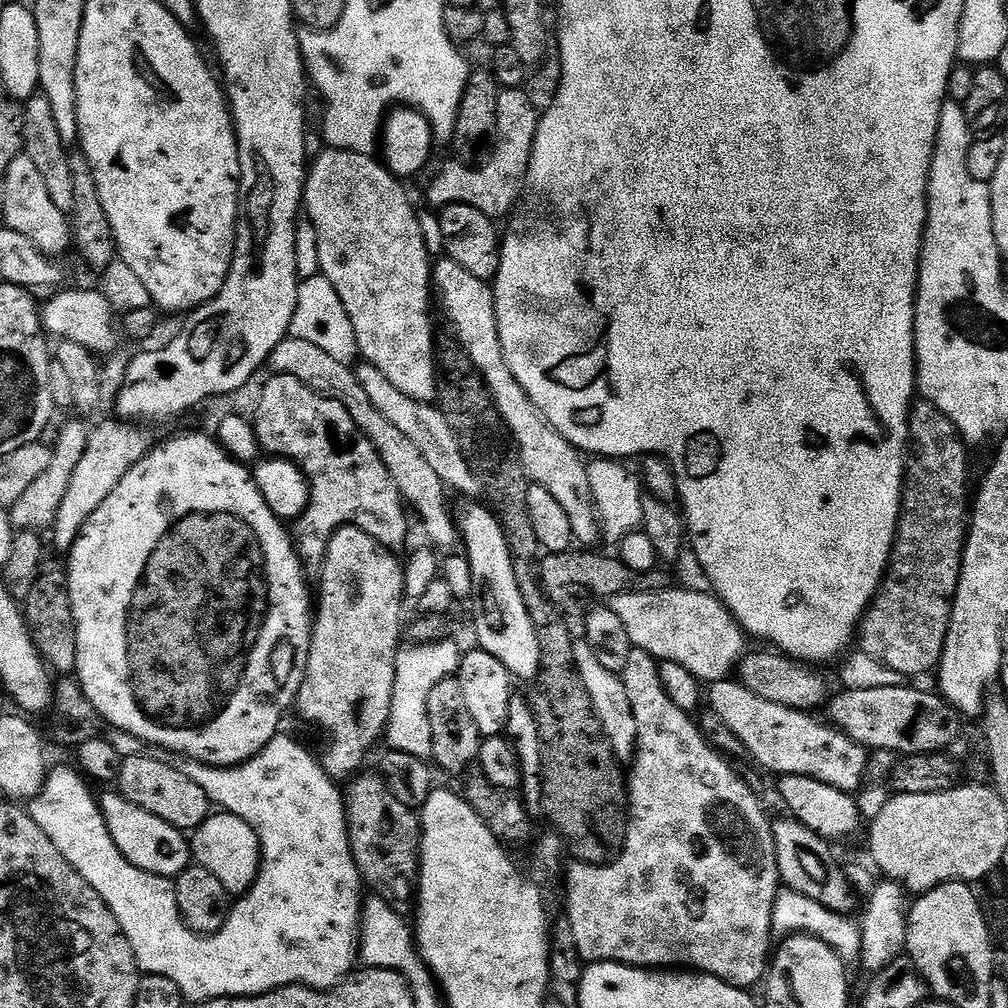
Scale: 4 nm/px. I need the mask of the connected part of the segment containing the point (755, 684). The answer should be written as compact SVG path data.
M764 650L768 652L745 651L738 665L738 679L750 690L750 694L758 694L758 698L766 698L766 702L774 702L777 706L786 706L790 710L798 710L809 714L815 713L815 708L823 709L830 699L828 680L823 671L813 665L793 660L779 650Z

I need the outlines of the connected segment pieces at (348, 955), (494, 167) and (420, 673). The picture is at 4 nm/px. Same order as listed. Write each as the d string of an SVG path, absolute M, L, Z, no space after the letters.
M278 734L254 758L250 758L244 764L234 768L214 768L209 764L203 764L200 760L183 756L177 752L171 752L165 748L159 749L155 753L155 758L158 762L175 764L181 772L186 772L191 780L198 782L198 786L202 786L206 790L209 800L212 801L217 809L226 810L230 814L250 822L254 834L258 836L258 842L260 843L260 873L258 878L250 891L244 893L231 905L228 920L222 926L222 930L218 930L213 936L201 936L198 932L191 932L184 925L184 919L180 917L178 902L176 901L176 885L169 877L146 874L146 870L138 870L138 866L130 863L122 854L122 850L118 850L118 846L114 846L114 838L110 838L110 830L106 826L104 816L100 813L97 797L95 795L92 797L92 792L88 789L90 787L89 781L75 767L72 767L73 769L54 769L53 767L47 773L44 788L30 801L30 811L34 822L38 822L38 826L42 826L42 830L46 830L46 838L50 838L50 842L54 842L54 846L58 846L62 858L66 858L66 862L70 862L70 866L74 866L74 870L78 870L78 874L82 874L82 878L86 878L86 882L90 882L90 886L94 886L94 890L98 890L102 902L106 902L106 906L110 906L114 918L118 918L118 926L122 926L122 934L126 934L126 938L134 950L134 958L137 966L140 967L141 973L162 974L162 978L174 978L174 982L178 982L178 990L182 990L185 1001L192 1003L193 1000L196 1006L203 1006L208 1000L217 1000L227 996L261 996L291 984L301 984L303 988L327 990L336 984L342 983L349 973L353 971L352 963L355 965L358 960L360 910L362 907L360 888L362 889L362 881L350 850L348 819L344 813L346 796L341 789L340 792L336 789L339 788L337 781L329 778L326 770L321 766L319 759L315 755L311 756L298 741L291 740L290 737L284 735Z
M519 88L501 91L498 98L498 135L495 148L479 166L469 166L464 162L446 165L433 178L432 185L428 188L428 200L433 204L433 209L465 204L474 206L474 210L482 210L482 214L487 216L501 218L504 215L507 217L519 205L524 194L524 184L528 181L532 147L541 118L541 113L536 112L535 102L526 93L527 91Z
M452 638L435 642L420 642L415 646L404 646L397 652L394 698L390 706L386 733L386 744L388 740L389 749L425 758L431 757L430 718L426 698L430 698L430 690L434 690L434 686L438 686L438 682L459 673L461 655L462 648L459 648Z

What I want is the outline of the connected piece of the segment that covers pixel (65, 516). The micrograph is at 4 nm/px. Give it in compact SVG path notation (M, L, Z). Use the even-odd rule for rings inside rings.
M120 418L111 419L102 421L96 429L93 427L89 431L86 450L82 458L78 458L78 466L74 466L66 498L62 498L62 506L58 506L58 514L52 523L50 535L53 546L61 554L71 552L90 514L94 514L94 510L98 510L98 506L106 502L110 490L114 490L114 486L118 486L118 482L122 482L122 478L126 478L126 474L138 462L142 462L142 458L150 450L148 432L144 429L147 427L137 426L132 422L125 423Z

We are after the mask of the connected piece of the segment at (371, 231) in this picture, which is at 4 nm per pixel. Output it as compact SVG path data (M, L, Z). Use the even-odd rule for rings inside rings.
M328 148L324 150L324 153L320 157L313 159L311 161L310 167L308 168L308 178L304 181L304 202L302 205L303 211L306 213L307 223L314 226L314 234L318 238L318 262L320 263L320 275L327 278L330 282L330 286L334 286L334 290L338 290L338 298L342 298L342 306L346 306L346 314L350 314L350 322L354 322L354 338L358 338L358 350L360 351L360 356L363 357L365 361L374 366L378 366L378 370L382 370L382 374L386 374L386 379L394 385L397 390L402 390L402 394L406 394L406 398L411 400L417 400L423 404L432 404L433 401L437 399L438 396L438 356L434 351L432 353L432 320L428 317L428 299L433 299L433 283L432 283L432 269L434 267L433 261L430 259L429 252L426 248L426 242L423 241L422 230L419 229L419 218L417 216L417 209L412 209L412 200L408 197L408 192L403 188L401 181L397 177L393 176L391 172L388 171L387 167L379 159L363 156L358 153L348 153L346 150L338 150Z

